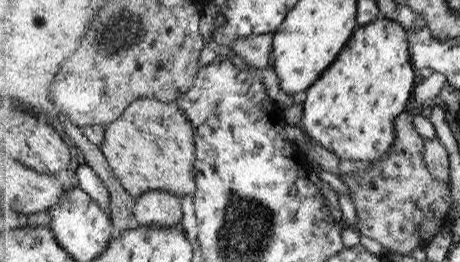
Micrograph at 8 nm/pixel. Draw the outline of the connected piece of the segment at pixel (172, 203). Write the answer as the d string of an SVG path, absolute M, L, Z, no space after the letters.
M151 190L137 199L135 208L138 225L163 226L177 229L181 226L183 203L181 196L167 190Z

